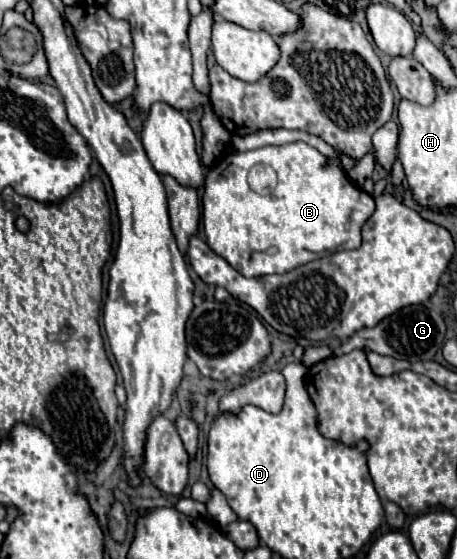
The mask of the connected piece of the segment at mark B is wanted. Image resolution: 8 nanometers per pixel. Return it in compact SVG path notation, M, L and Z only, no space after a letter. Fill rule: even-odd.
M293 142L285 146L265 146L247 152L227 152L219 158L207 174L203 192L203 226L209 248L225 258L243 276L263 276L289 272L307 262L303 250L313 254L327 254L337 250L353 250L361 246L361 226L373 214L373 198L349 182L347 174L341 170L337 158L327 158L319 150L305 142ZM255 164L269 164L275 168L279 182L269 196L253 192L247 184L247 172Z

